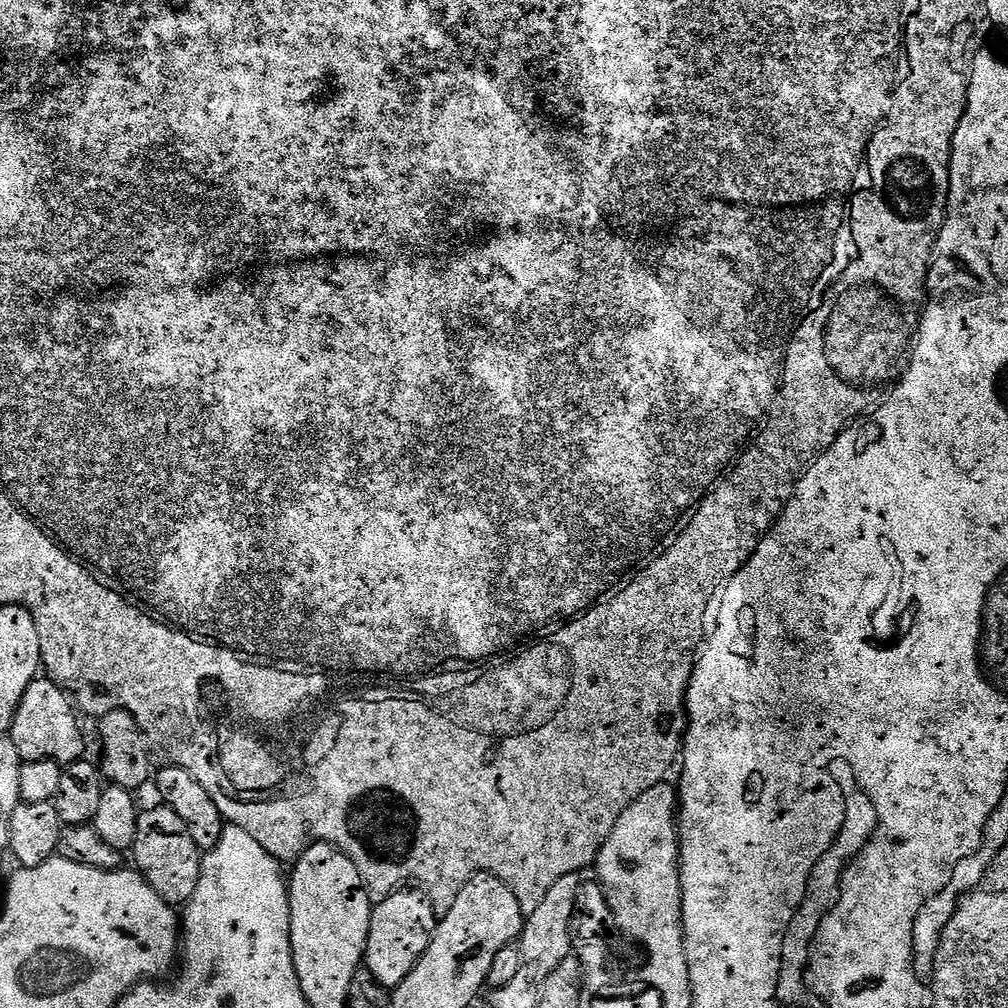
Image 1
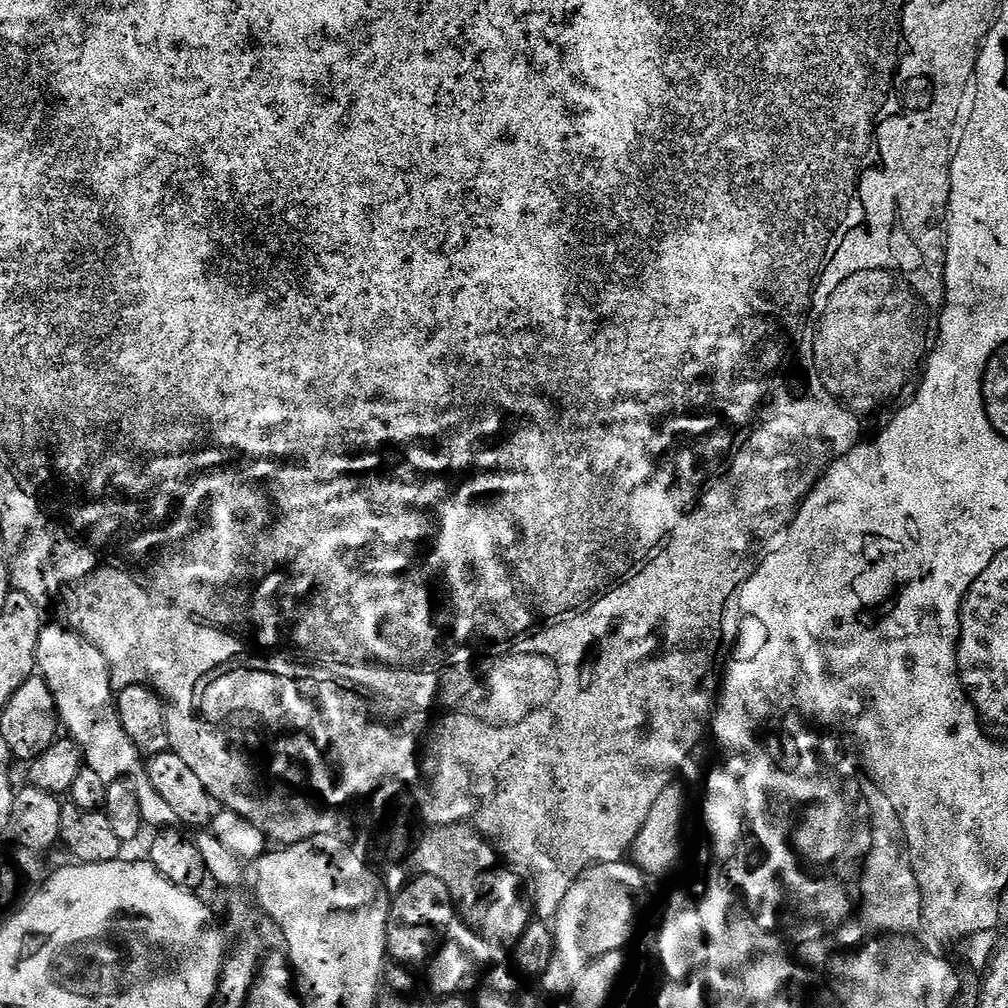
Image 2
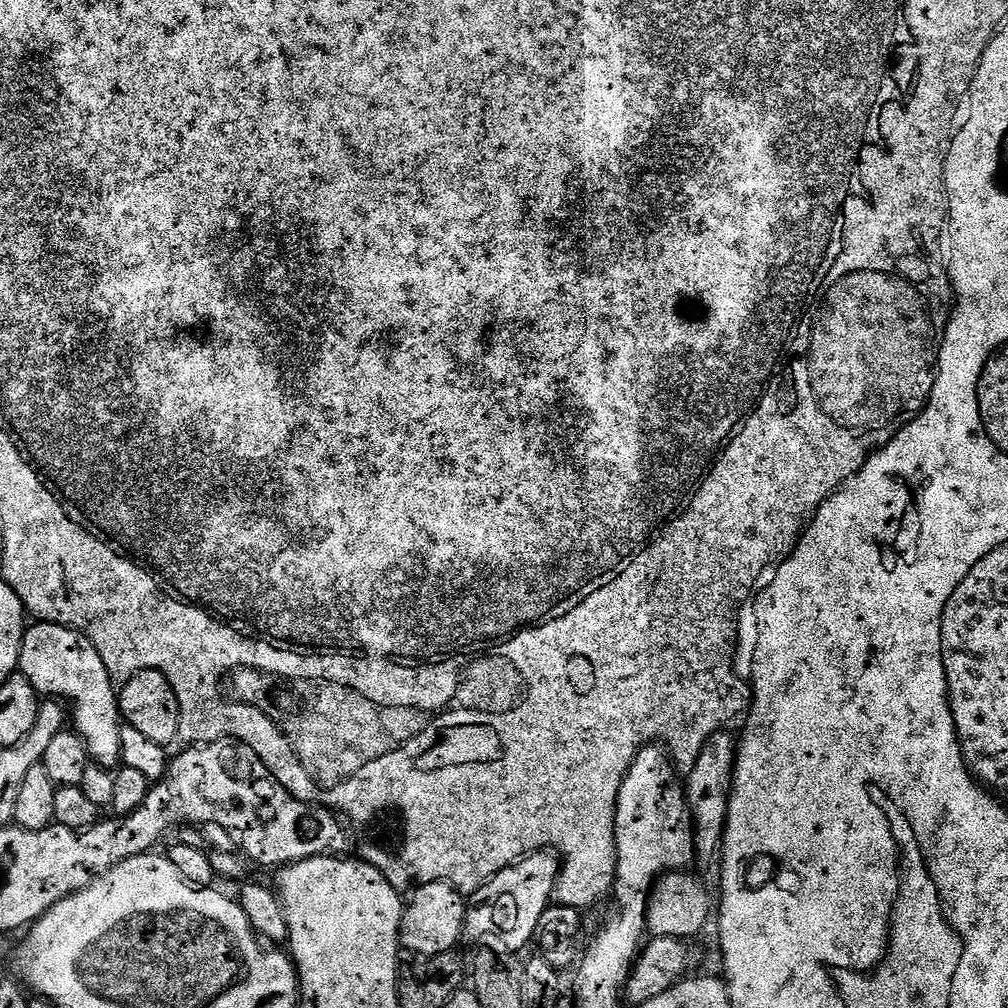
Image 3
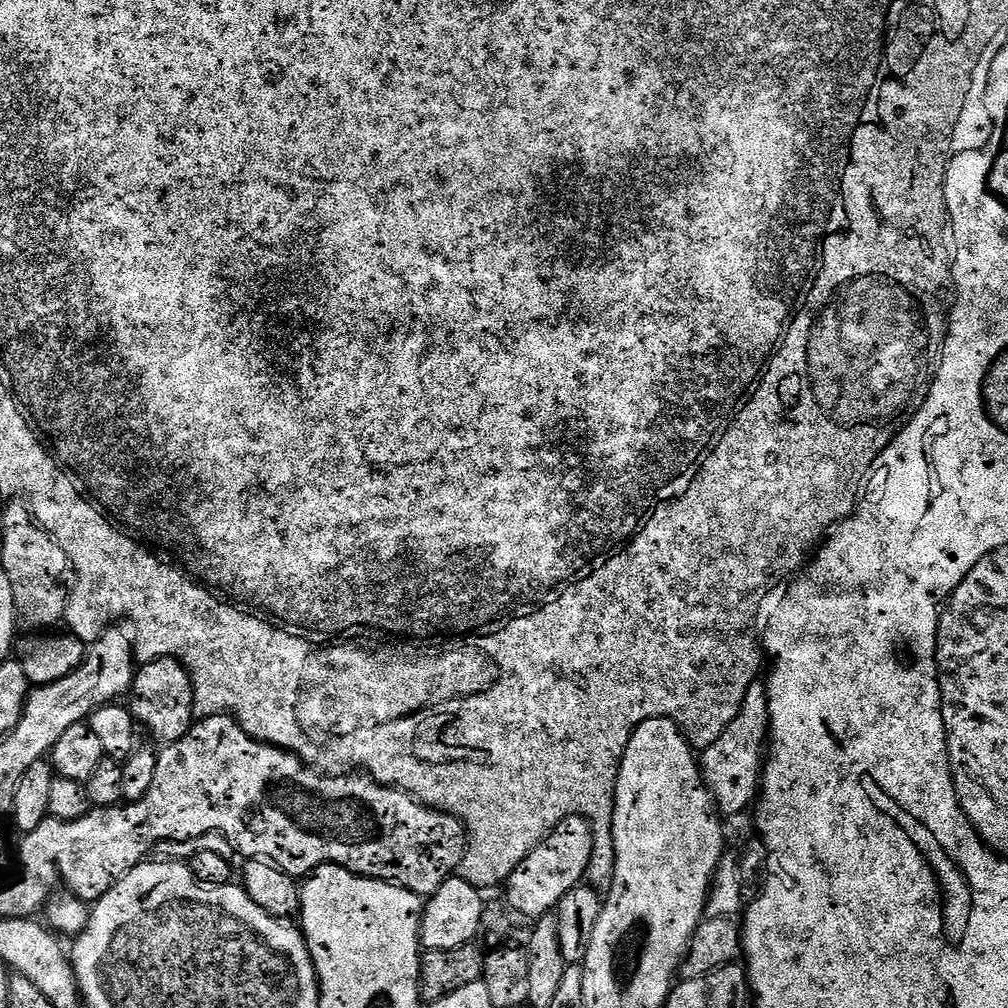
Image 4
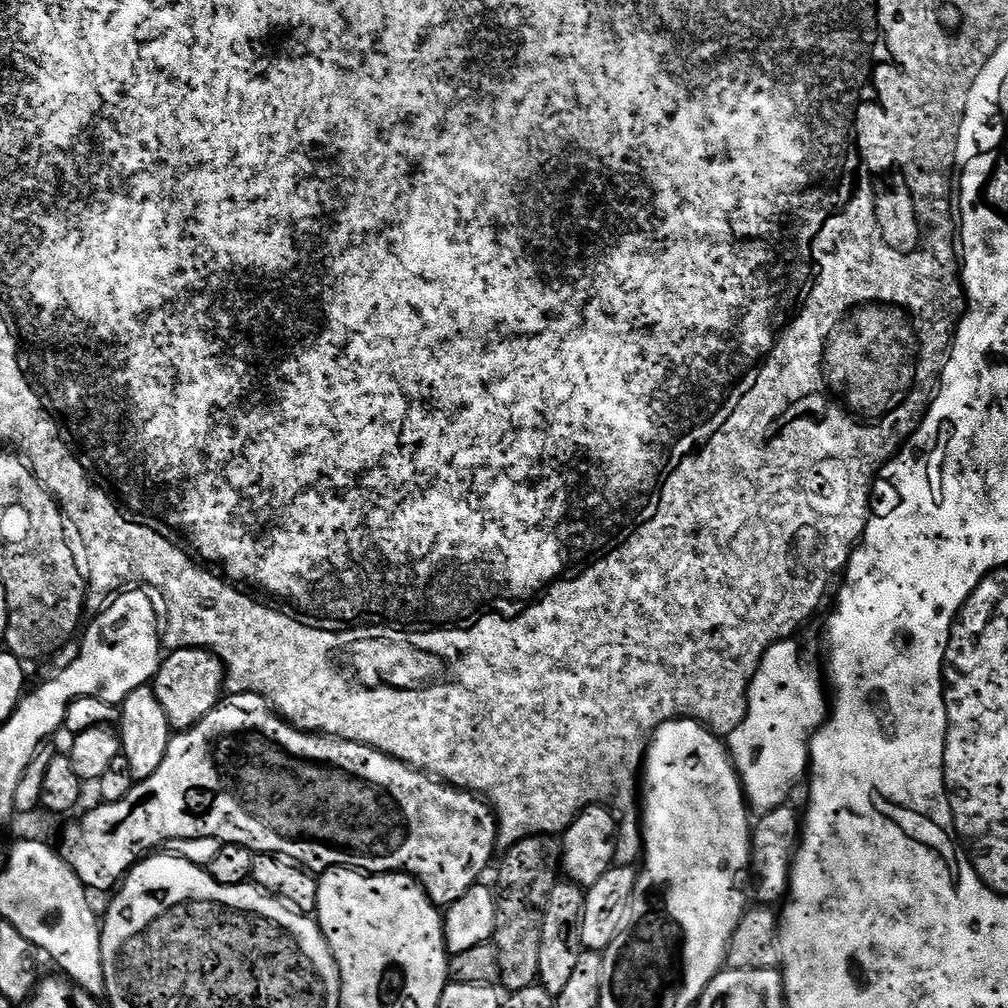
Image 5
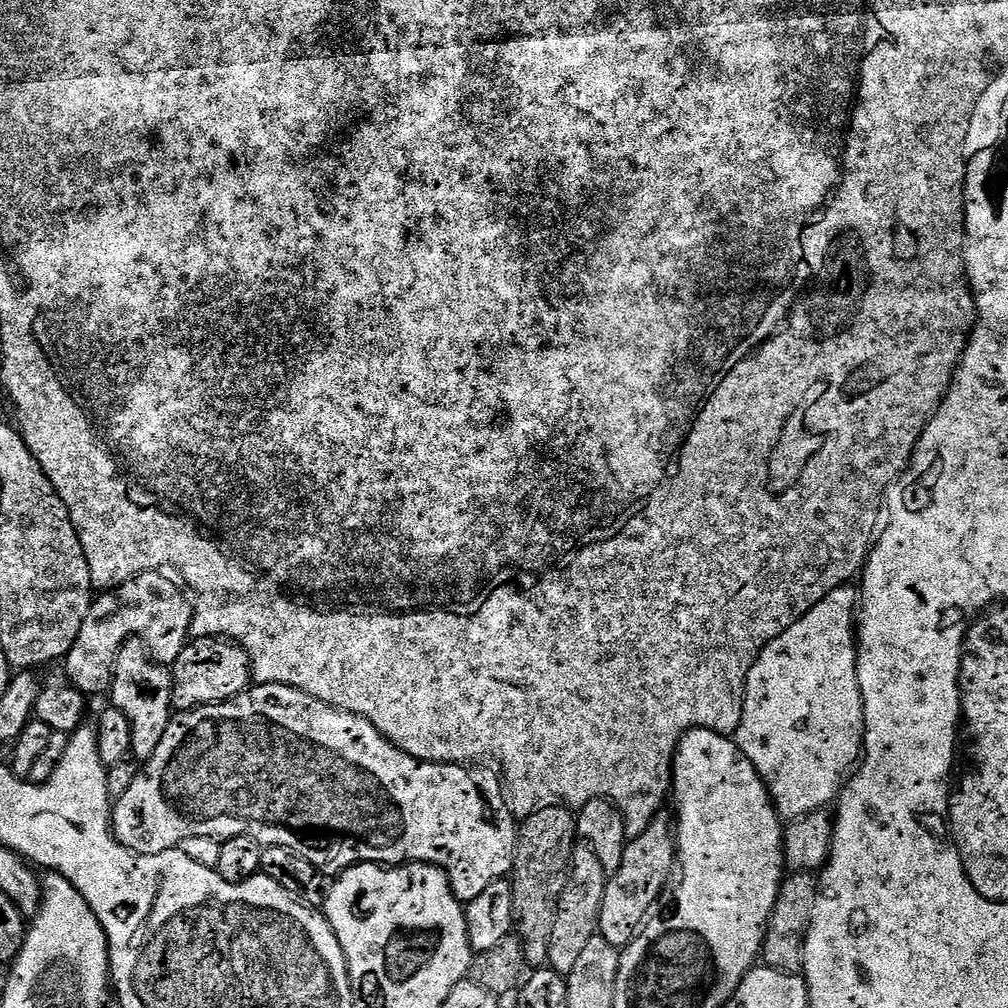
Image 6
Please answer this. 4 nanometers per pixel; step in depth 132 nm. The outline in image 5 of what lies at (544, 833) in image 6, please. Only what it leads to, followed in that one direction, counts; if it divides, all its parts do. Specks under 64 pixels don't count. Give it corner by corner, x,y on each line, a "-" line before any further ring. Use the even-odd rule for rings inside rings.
545,834
526,838
514,846
510,846
503,853
504,861
500,864
500,873
496,876
496,884
494,883
496,929
491,943
495,944
498,950
499,983
505,984
509,993
526,990
539,981
538,954
542,950
542,918
546,910
546,898
550,898
550,890
554,890
558,879
558,861
561,851
561,841
555,835

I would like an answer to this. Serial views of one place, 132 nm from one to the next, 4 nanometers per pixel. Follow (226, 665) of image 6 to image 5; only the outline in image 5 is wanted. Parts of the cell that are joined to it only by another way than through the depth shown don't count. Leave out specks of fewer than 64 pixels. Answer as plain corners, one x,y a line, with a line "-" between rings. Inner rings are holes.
177,648
161,659
160,669
150,687
155,690
173,733
184,732
202,722
202,718
206,718
206,714
220,703
220,691
226,688
224,661
207,648

